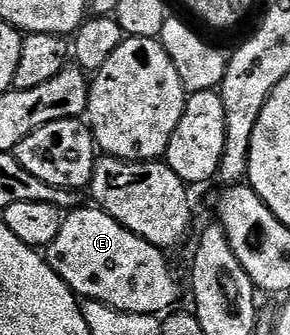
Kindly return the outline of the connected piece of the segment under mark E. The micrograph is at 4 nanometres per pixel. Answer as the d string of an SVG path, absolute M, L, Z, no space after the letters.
M78 206L62 218L59 237L55 237L47 248L50 269L73 290L74 295L85 301L97 299L117 311L160 316L176 308L181 291L165 260L166 252L131 233L100 207L88 206Z

